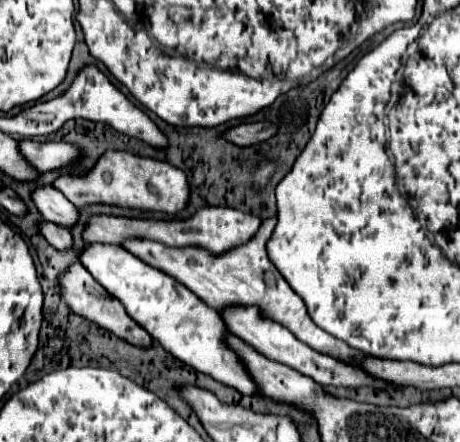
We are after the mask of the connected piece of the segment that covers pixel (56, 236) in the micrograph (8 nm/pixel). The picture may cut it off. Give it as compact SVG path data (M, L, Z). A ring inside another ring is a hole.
M41 219L37 225L39 225L41 235L43 235L53 247L57 247L57 249L65 249L65 247L71 245L71 233L69 233L67 227L55 225L55 223L45 221L45 219Z

